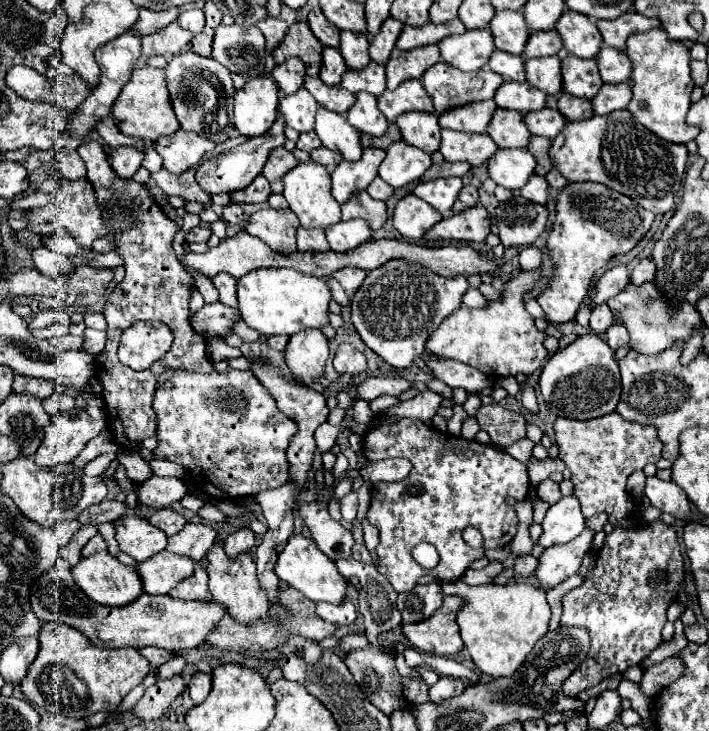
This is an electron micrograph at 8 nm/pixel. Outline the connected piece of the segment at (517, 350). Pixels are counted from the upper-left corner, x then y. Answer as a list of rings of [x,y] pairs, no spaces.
[[[520,271],[512,277],[496,301],[486,301],[486,307],[470,309],[460,305],[454,313],[450,313],[440,327],[428,337],[424,355],[438,355],[444,359],[462,361],[488,377],[508,377],[508,375],[532,375],[540,369],[548,357],[544,347],[544,333],[536,329],[534,317],[524,309],[522,295],[534,287],[538,279],[536,271]]]

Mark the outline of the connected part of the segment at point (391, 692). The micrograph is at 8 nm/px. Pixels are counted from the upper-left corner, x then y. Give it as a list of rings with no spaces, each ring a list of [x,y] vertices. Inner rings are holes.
[[[368,645],[364,649],[354,649],[348,651],[344,657],[344,663],[348,665],[350,673],[354,675],[356,683],[360,685],[360,689],[366,693],[366,697],[370,699],[372,705],[376,705],[382,713],[390,715],[396,709],[412,709],[414,705],[428,703],[430,695],[428,695],[428,685],[424,681],[414,681],[410,677],[402,677],[396,667],[394,667],[394,659],[386,653],[382,653],[380,649]]]

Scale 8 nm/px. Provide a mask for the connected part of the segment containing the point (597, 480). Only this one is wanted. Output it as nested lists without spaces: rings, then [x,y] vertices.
[[[618,413],[592,419],[592,421],[574,421],[574,419],[556,419],[554,423],[556,443],[560,447],[560,459],[572,471],[572,483],[580,499],[583,516],[588,519],[606,512],[618,519],[628,517],[636,511],[634,499],[626,493],[626,479],[630,473],[644,469],[648,463],[656,463],[662,455],[662,443],[654,427],[628,423],[620,419]]]

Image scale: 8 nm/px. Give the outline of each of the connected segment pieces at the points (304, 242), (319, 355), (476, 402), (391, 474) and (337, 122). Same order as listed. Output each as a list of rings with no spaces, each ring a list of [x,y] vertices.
[[[298,227],[296,241],[298,241],[300,251],[326,251],[328,249],[328,241],[326,241],[322,229]]]
[[[314,327],[298,331],[290,335],[290,341],[286,345],[286,363],[294,375],[294,381],[306,383],[308,387],[324,373],[324,363],[328,359],[328,339]]]
[[[468,393],[468,399],[466,399],[466,403],[464,403],[462,407],[464,407],[464,411],[466,411],[470,417],[474,417],[480,405],[482,405],[480,395],[478,395],[478,393]]]
[[[396,458],[381,460],[380,463],[368,463],[362,469],[362,477],[368,483],[376,481],[400,481],[404,479],[412,469],[412,463],[407,459]]]
[[[318,107],[316,111],[316,135],[320,137],[322,145],[338,151],[348,161],[358,161],[362,155],[360,133],[348,123],[346,117],[328,111],[326,107]]]

